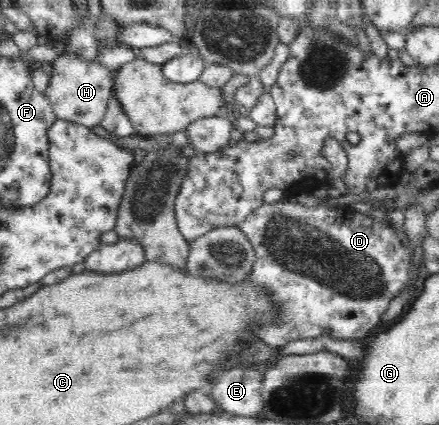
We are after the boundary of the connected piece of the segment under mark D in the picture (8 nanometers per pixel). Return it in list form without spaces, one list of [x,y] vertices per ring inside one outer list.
[[[289,202],[287,205],[281,205],[283,211],[271,213],[271,211],[257,211],[247,216],[243,221],[238,223],[238,228],[249,238],[251,245],[256,253],[256,260],[253,264],[251,273],[246,278],[253,286],[261,286],[261,288],[273,289],[273,297],[277,299],[275,303],[279,303],[281,299],[281,307],[283,307],[283,323],[281,325],[269,325],[269,327],[261,327],[259,329],[259,339],[263,339],[267,345],[271,347],[283,347],[296,339],[315,339],[319,335],[327,335],[333,339],[359,339],[363,341],[365,335],[377,326],[381,321],[381,315],[389,309],[391,299],[395,299],[397,295],[401,295],[401,291],[409,287],[411,284],[411,259],[413,251],[403,246],[397,230],[390,224],[379,222],[373,216],[367,216],[360,212],[352,212],[348,207],[325,207],[324,205],[316,205],[307,207],[301,205],[301,202]]]

